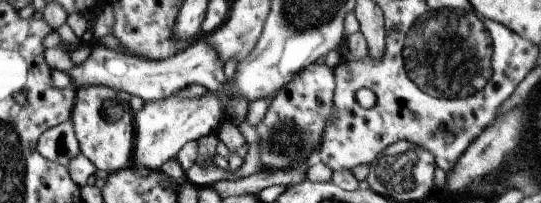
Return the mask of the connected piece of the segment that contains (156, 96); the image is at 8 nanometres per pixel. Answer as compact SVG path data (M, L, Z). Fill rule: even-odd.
M200 37L179 53L160 60L145 59L93 43L89 55L65 73L74 90L83 86L104 85L115 91L123 90L126 94L138 96L145 103L162 100L191 84L203 86L213 95L224 95L226 76L223 75L222 66L213 48L208 47Z

